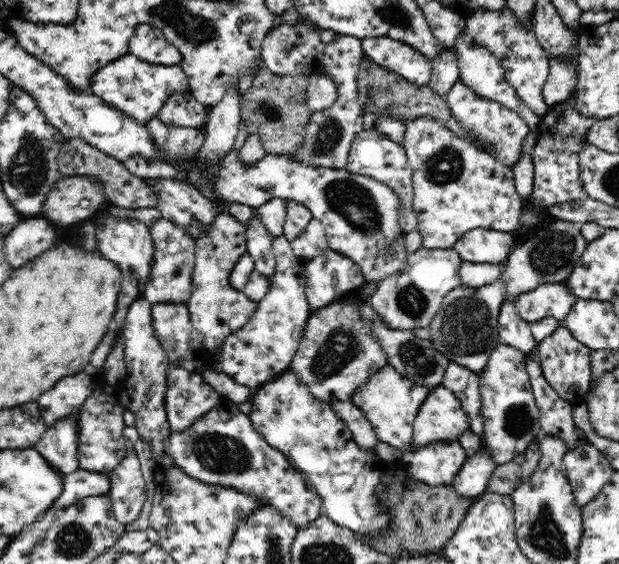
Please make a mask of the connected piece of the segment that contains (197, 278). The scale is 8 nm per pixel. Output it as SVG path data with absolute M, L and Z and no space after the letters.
M219 213L212 225L196 240L196 263L192 276L192 293L186 305L191 324L202 338L206 350L215 350L223 344L226 335L239 330L253 316L257 303L249 300L243 291L228 284L228 274L247 244L247 222L241 223L231 214Z

